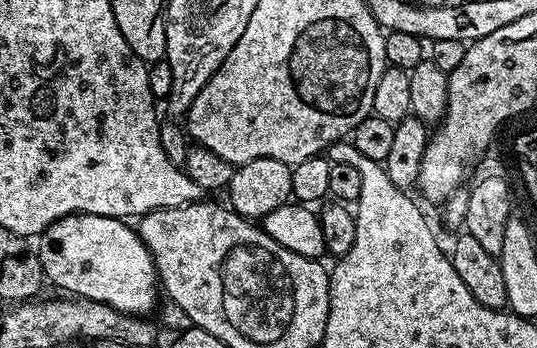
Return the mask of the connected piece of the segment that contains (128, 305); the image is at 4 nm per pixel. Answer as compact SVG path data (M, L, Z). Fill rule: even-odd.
M72 213L70 217L59 219L51 223L51 227L44 229L39 234L40 241L41 245L39 243L36 246L36 251L42 261L44 280L49 285L58 285L59 288L69 292L66 294L86 297L89 301L110 305L111 308L124 313L149 315L152 314L153 308L153 312L158 308L159 282L153 256L147 251L143 239L138 237L136 228L122 218L91 215L90 213Z

